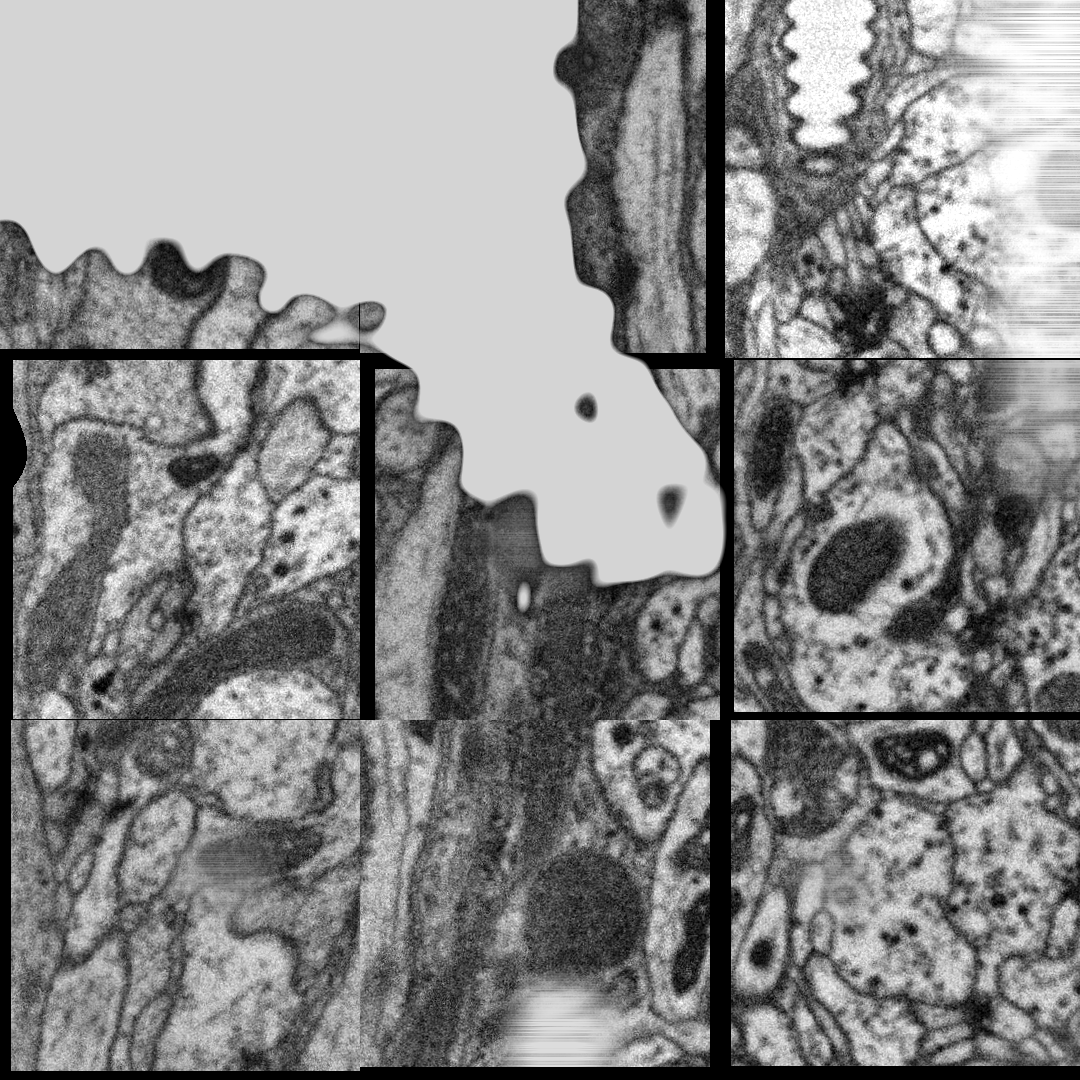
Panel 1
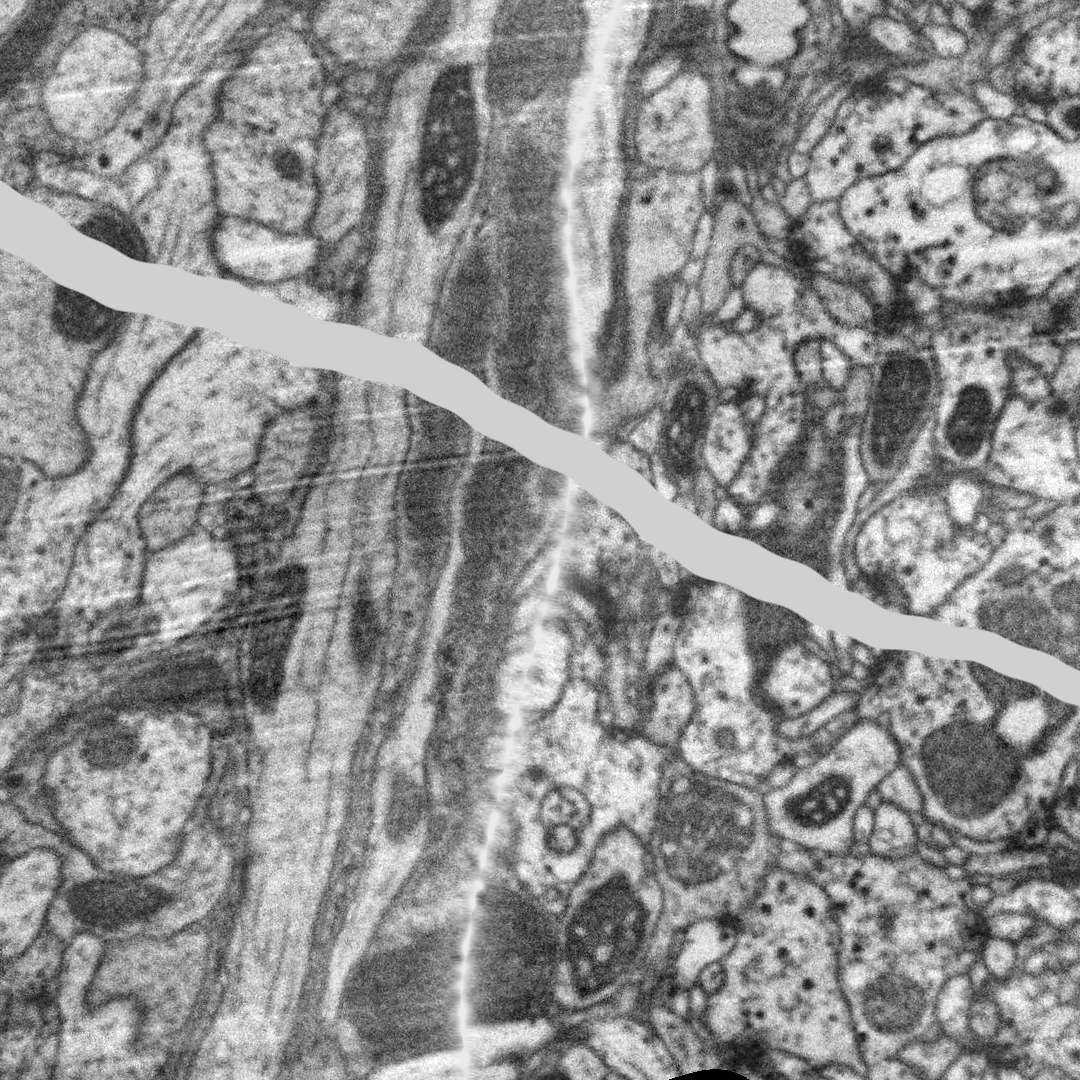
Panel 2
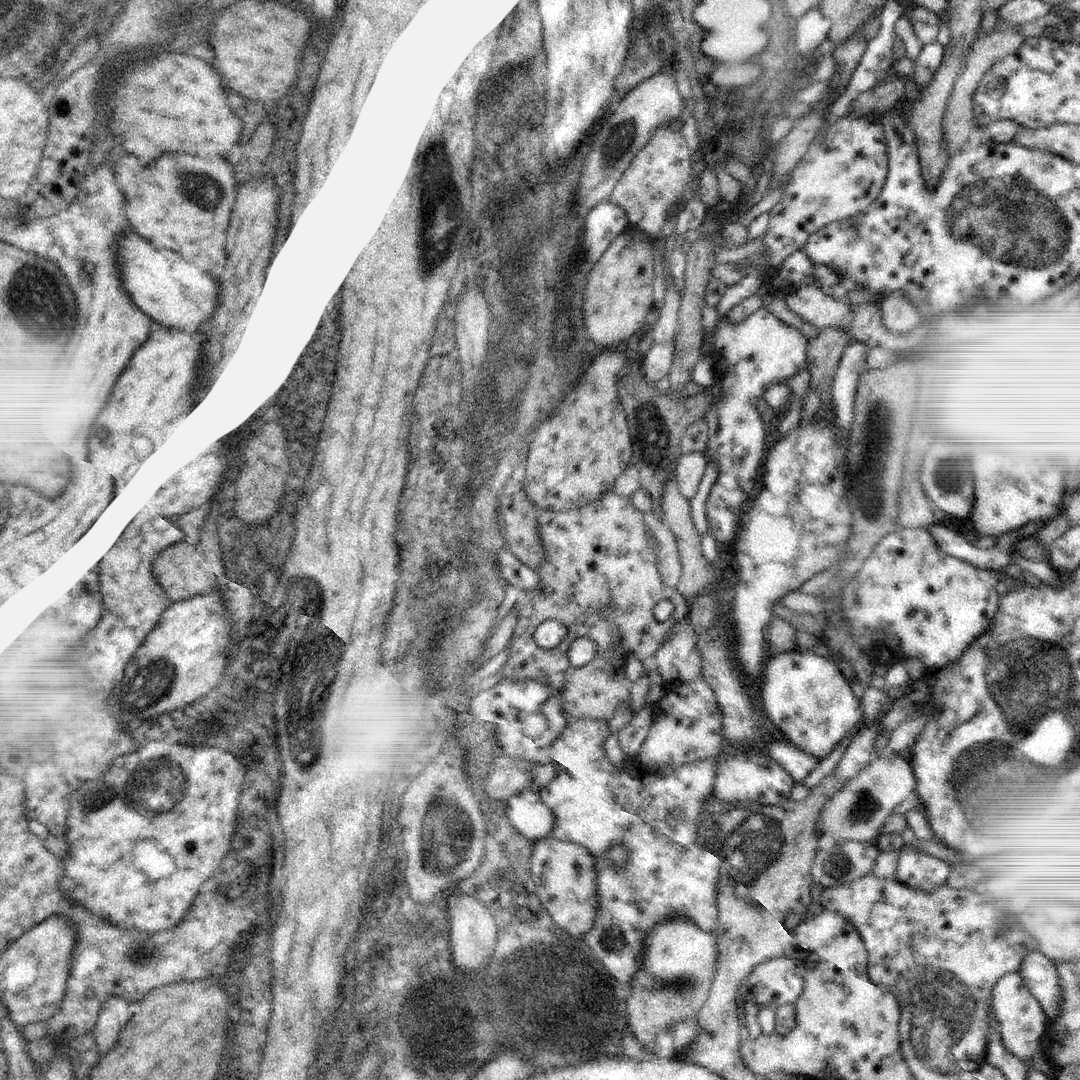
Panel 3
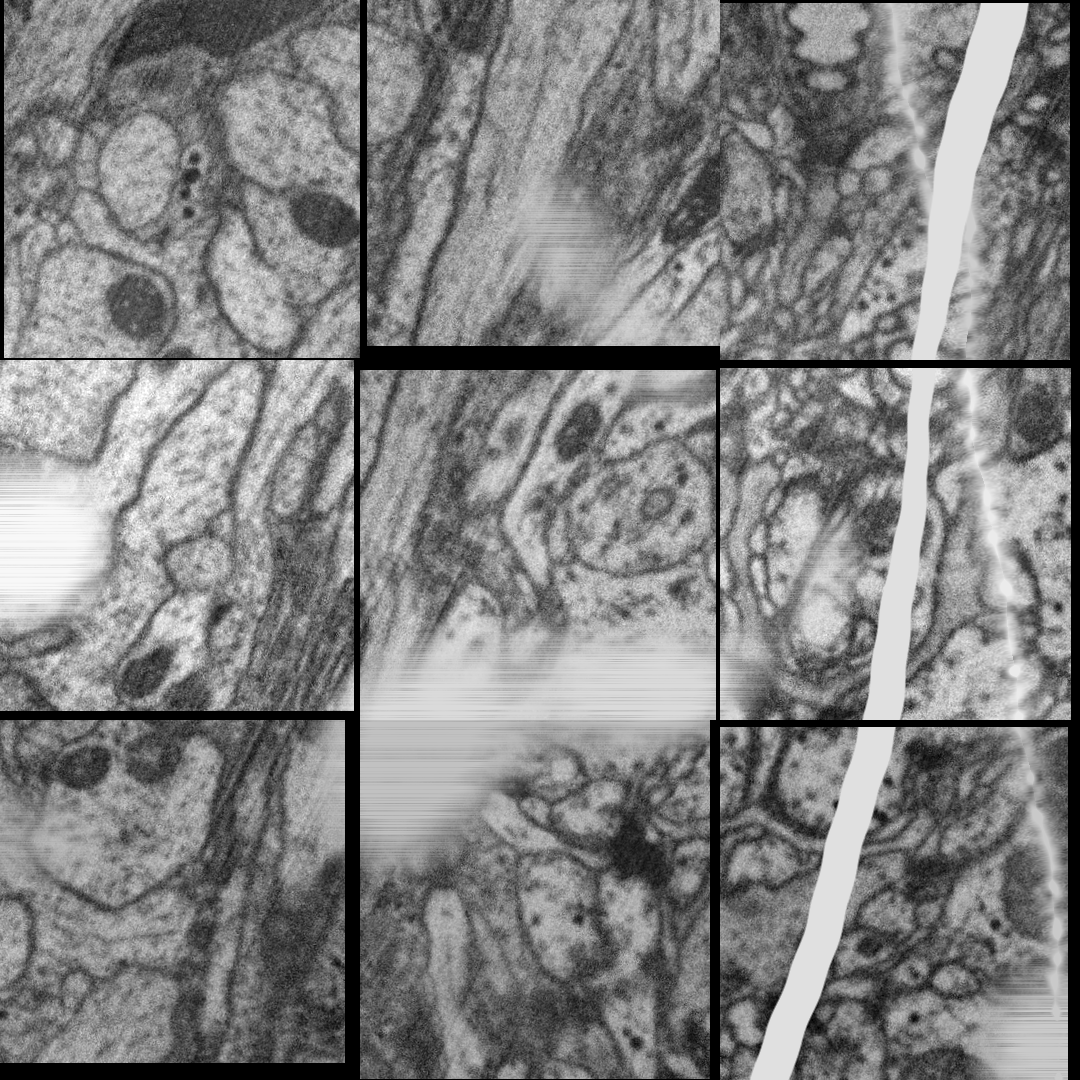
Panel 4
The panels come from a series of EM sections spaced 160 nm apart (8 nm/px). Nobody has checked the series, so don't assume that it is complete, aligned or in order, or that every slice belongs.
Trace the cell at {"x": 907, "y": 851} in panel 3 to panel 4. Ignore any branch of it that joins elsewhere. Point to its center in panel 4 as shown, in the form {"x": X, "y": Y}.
{"x": 953, "y": 980}

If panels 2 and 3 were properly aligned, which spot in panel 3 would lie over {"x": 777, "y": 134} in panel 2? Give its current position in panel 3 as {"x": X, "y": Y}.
{"x": 746, "y": 184}

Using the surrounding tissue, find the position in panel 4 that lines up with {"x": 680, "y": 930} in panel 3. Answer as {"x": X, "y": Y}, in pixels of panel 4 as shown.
{"x": 650, "y": 954}

